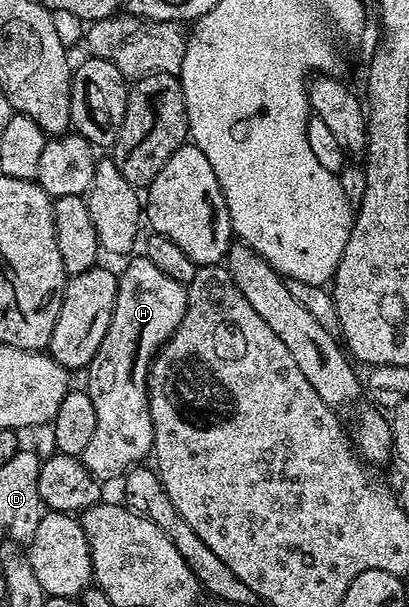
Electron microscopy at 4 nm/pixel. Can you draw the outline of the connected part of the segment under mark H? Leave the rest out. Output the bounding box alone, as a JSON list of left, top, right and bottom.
[79,254,189,477]

